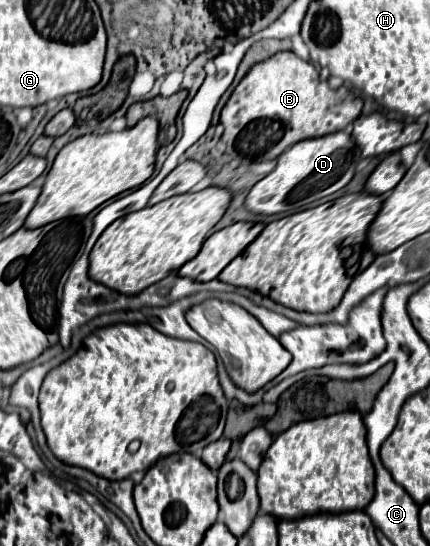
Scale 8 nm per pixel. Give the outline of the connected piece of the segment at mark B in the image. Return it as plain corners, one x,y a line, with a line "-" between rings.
284,50
254,64
234,88
220,114
224,126
222,142
236,166
248,164
254,158
270,160
304,138
316,138
346,128
360,112
360,96
352,94
346,86
332,88
328,80
318,76
318,70
310,62

